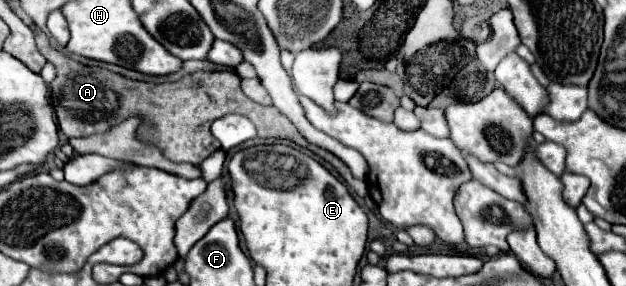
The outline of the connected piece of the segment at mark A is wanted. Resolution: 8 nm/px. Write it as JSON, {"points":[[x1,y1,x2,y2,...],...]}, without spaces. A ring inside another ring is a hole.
{"points":[[34,26,34,34,36,34,36,46,38,46,40,54,56,68,56,78,50,84,50,92,52,92,50,100,52,100,54,112,58,116,58,126,68,138,106,132,112,126,116,126,118,122,122,122,124,118,134,114,134,116,146,118,150,122,150,128,148,126,138,128,140,140,154,142,164,152,164,156,170,158,172,162,190,162,190,164,200,166,214,150,220,148,220,142,210,132,210,124,216,118,222,118,226,114,242,114,254,122,260,138,286,138,298,146,312,150,316,156,320,156,328,164,332,164,358,196,364,198,368,194,366,182,350,176,350,168,340,158,336,158,332,152,328,152,316,144,310,144,276,106,262,106,262,104,252,102,240,90,240,78,236,72,192,72,178,82,150,84,150,82,130,80,130,78,126,78,122,74,114,74,106,68,82,66,80,62,50,48,48,36,44,32,40,32,38,26],[192,80,198,80,200,86,190,88]]}

